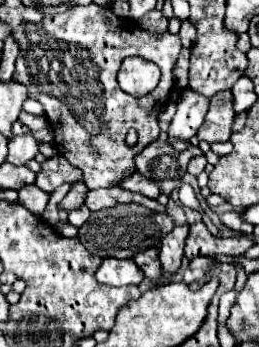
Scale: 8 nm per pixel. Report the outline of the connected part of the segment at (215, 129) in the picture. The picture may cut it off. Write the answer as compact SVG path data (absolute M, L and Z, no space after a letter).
M230 90L214 94L210 98L210 110L204 118L204 124L198 128L198 140L206 142L224 142L232 136L232 124L234 124L236 112L234 112L234 96Z

